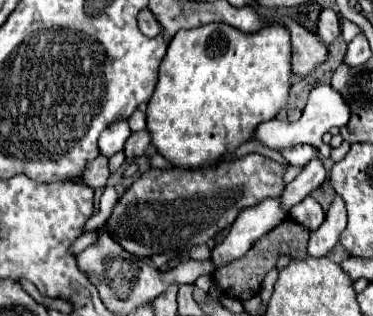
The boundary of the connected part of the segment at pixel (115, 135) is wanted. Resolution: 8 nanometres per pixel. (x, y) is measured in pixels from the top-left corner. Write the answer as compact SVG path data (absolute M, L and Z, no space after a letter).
M119 121L119 123L113 123L111 127L107 127L103 131L103 135L99 137L99 151L101 151L101 155L111 157L111 155L123 151L123 145L125 145L129 135L131 135L131 131L129 131L127 121Z

